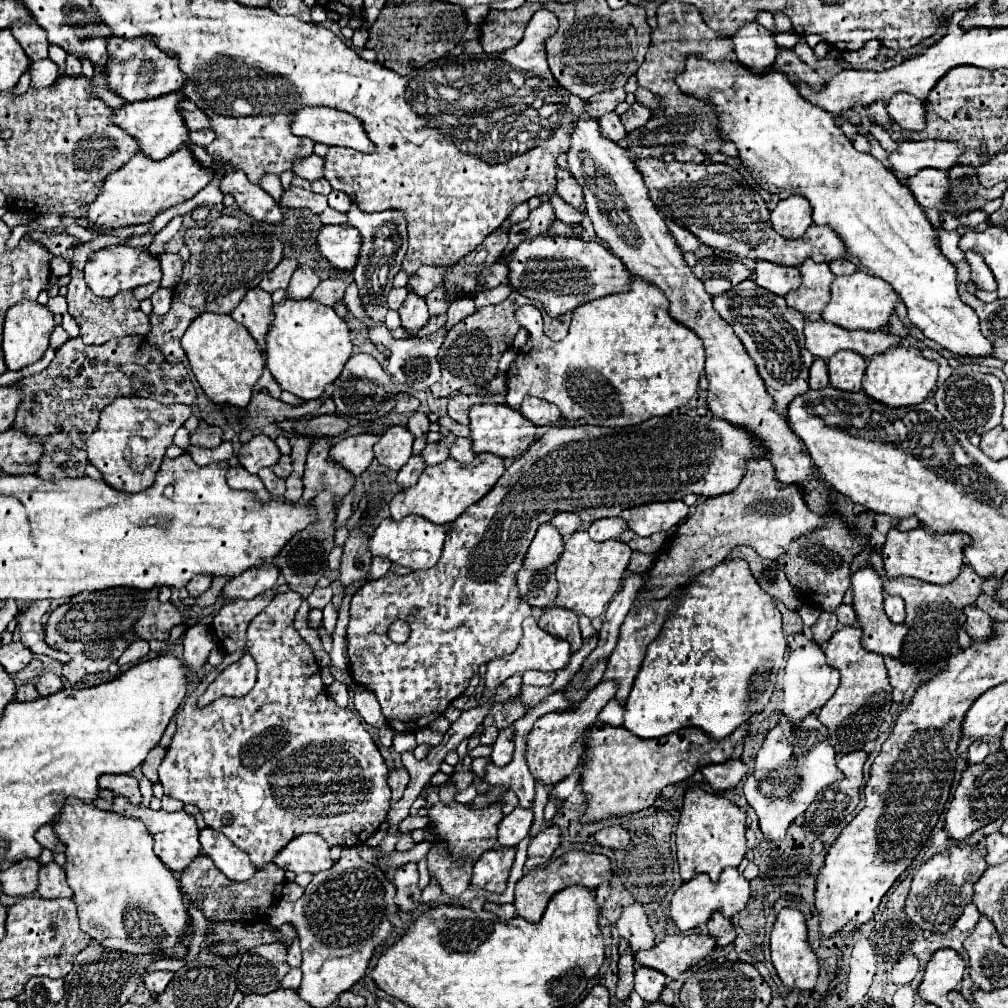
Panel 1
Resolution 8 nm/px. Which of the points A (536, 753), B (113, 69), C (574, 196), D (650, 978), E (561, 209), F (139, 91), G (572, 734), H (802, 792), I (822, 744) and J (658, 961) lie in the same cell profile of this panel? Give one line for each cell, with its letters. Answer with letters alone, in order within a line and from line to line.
A G
B F
C
D
E
H I
J

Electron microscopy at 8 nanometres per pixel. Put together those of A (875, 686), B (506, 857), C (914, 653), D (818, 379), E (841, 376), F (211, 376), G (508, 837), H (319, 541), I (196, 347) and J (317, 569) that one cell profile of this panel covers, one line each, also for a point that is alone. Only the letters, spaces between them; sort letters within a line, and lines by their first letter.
A
B
C
D
E
F I
G
H J

